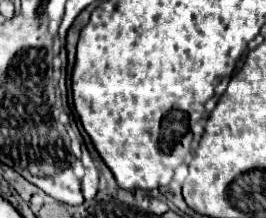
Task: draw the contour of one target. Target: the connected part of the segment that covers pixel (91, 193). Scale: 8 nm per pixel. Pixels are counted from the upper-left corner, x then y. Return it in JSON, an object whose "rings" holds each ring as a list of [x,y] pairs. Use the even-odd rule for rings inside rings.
{"rings":[[[86,167],[86,173],[82,177],[82,195],[84,199],[94,199],[98,191],[98,175],[94,167]]]}

